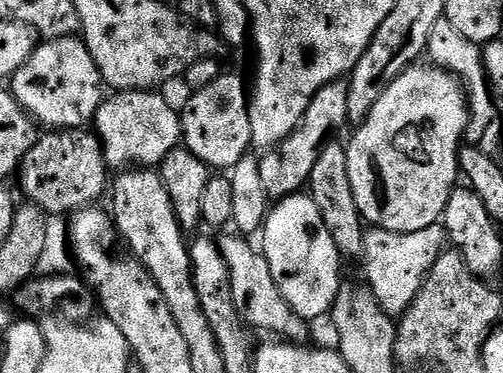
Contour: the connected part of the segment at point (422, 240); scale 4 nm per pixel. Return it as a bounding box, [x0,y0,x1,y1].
[360,223,447,318]

